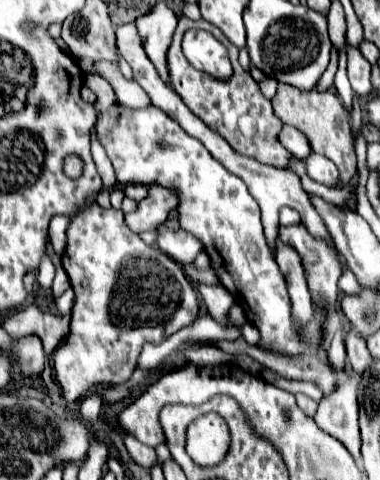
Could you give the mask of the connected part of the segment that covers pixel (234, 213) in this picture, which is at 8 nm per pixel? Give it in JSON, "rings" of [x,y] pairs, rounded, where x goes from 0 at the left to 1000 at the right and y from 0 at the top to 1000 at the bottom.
{"rings":[[[295,219],[274,235],[263,235],[253,273],[263,285],[263,298],[274,302],[300,352],[305,352],[305,371],[321,385],[342,381],[374,381],[374,385],[400,385],[416,381],[426,390],[458,390],[468,398],[468,460],[474,473],[511,494],[521,494],[558,544],[558,560],[574,569],[574,581],[584,594],[611,610],[616,627],[642,640],[642,652],[653,669],[684,690],[684,710],[679,723],[737,735],[737,740],[800,740],[800,735],[837,735],[837,723],[858,715],[853,698],[853,656],[847,656],[847,631],[821,627],[826,640],[826,673],[805,681],[805,715],[774,698],[774,660],[763,656],[763,615],[753,598],[753,581],[742,581],[742,569],[732,560],[732,548],[721,544],[721,527],[711,510],[700,506],[695,477],[684,465],[679,448],[679,423],[668,423],[668,410],[653,402],[647,385],[637,373],[616,369],[600,360],[547,315],[542,306],[500,285],[458,248],[447,248],[437,235],[395,219],[379,231],[342,231],[321,219]]]}

